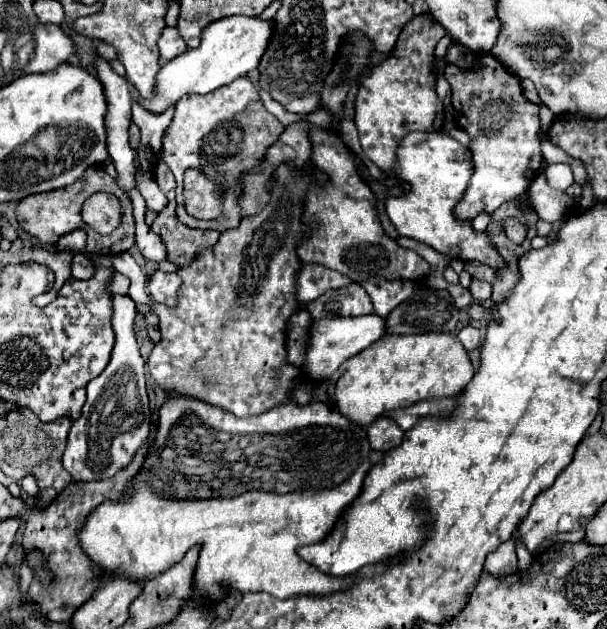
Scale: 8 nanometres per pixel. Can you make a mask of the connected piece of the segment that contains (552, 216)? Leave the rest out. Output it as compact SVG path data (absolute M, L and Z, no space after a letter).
M544 167L532 179L532 185L526 197L530 199L530 205L534 207L538 217L550 223L558 223L566 219L574 207L574 201L564 191L556 191L548 185L544 177Z

